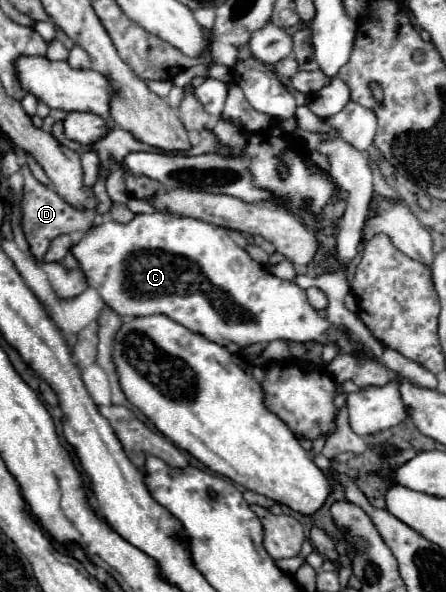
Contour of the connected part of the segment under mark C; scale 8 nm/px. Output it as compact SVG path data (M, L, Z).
M141 213L125 225L109 221L93 227L81 237L77 245L73 245L71 251L77 257L87 283L99 291L103 301L115 313L123 317L145 317L161 313L181 323L189 331L201 333L209 341L223 347L227 347L229 343L237 343L239 347L247 347L253 343L267 345L275 339L287 339L295 343L335 341L345 353L363 351L363 345L359 341L353 341L343 331L329 325L327 319L309 305L307 295L301 287L271 275L263 265L253 261L245 249L237 247L223 227L171 213Z

